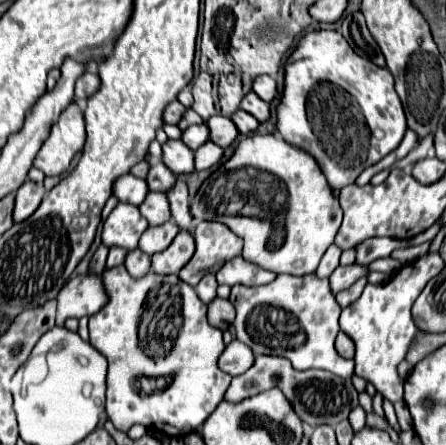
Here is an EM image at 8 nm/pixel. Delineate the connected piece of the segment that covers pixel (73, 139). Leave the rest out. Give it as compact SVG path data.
M73 101L59 117L59 121L51 127L49 139L43 143L35 167L41 169L47 177L61 175L69 169L77 151L83 149L85 143L85 123L83 111L77 101Z

